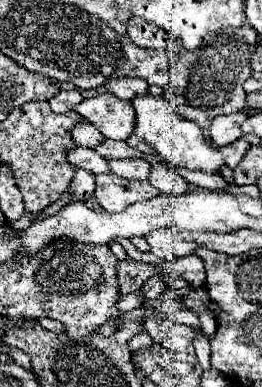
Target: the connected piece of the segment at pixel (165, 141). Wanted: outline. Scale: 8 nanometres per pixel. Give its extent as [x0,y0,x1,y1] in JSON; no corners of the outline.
[131,94,225,174]

